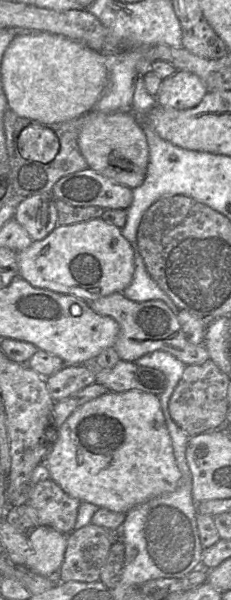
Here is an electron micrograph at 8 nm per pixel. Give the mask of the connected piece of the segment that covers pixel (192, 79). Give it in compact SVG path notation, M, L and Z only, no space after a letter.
M176 70L173 75L162 80L156 99L157 104L164 107L188 109L198 105L206 93L205 84L196 74L186 70Z

